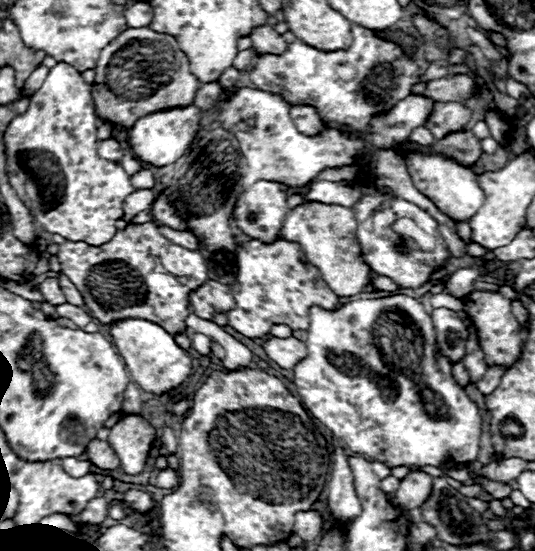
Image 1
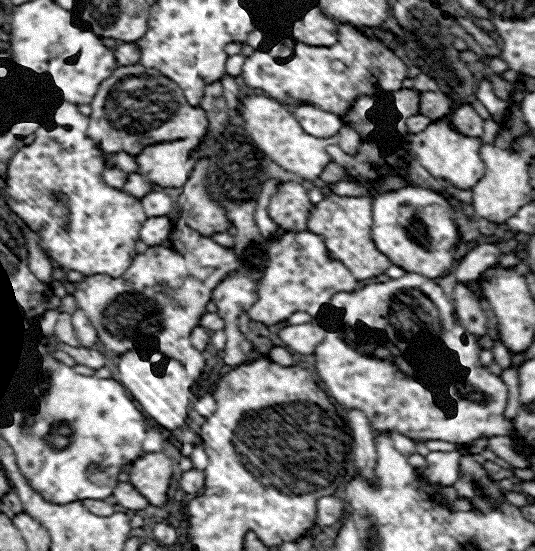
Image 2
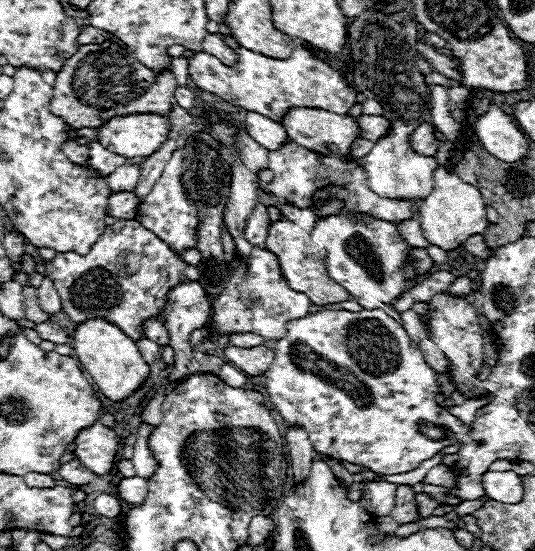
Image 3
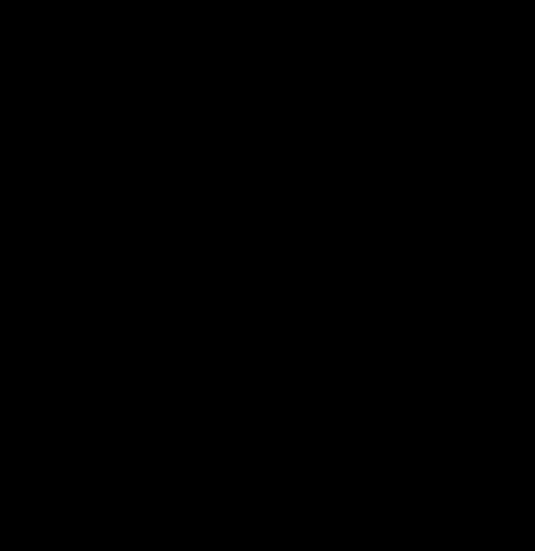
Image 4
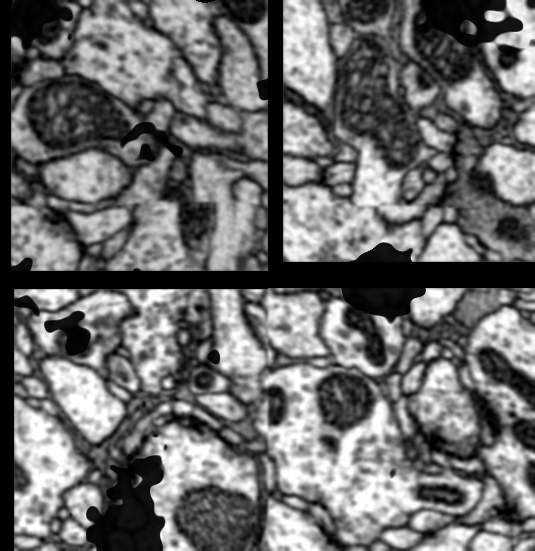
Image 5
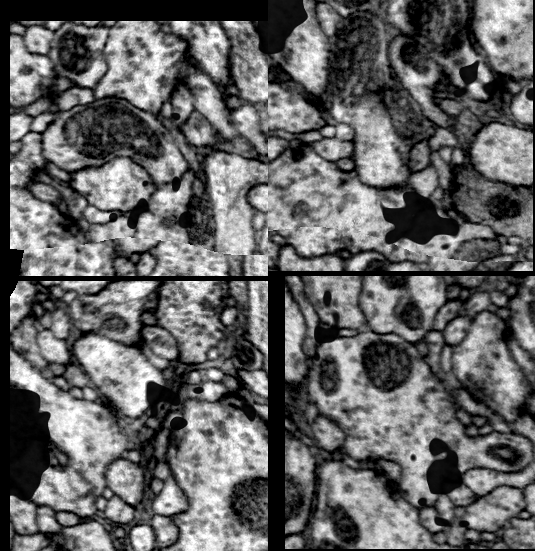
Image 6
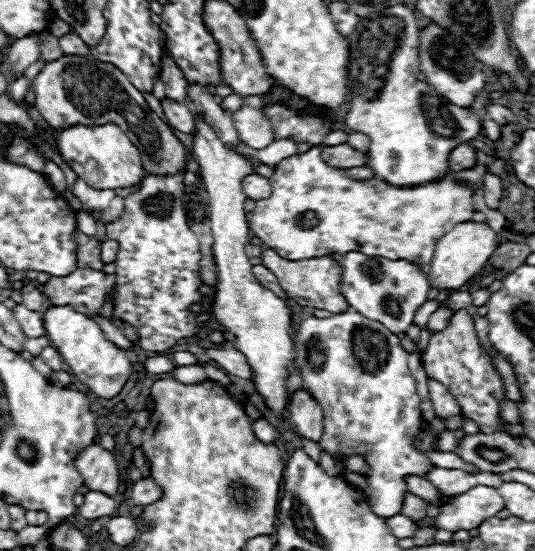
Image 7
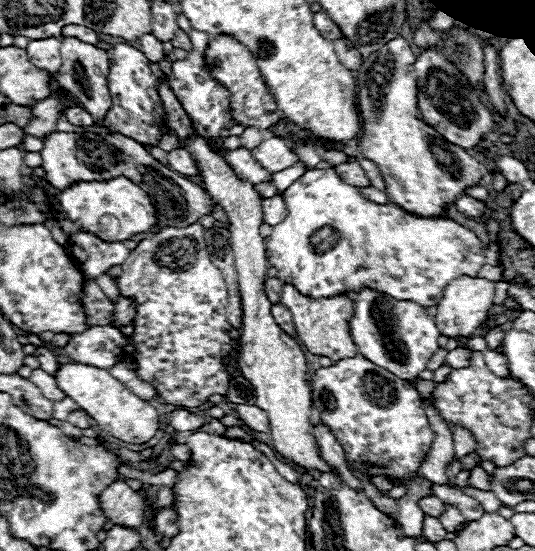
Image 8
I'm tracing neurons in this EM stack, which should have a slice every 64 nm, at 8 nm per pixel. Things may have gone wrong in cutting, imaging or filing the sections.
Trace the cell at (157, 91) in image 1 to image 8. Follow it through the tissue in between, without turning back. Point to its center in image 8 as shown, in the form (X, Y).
(178, 202)

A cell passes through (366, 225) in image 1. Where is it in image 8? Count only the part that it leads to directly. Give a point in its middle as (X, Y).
(399, 337)

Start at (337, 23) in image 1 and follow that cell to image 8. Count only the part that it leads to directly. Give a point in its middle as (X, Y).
(228, 60)

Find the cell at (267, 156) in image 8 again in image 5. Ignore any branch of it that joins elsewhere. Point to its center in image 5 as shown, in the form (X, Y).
(224, 118)

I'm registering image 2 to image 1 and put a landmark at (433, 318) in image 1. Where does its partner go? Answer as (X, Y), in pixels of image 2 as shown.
(452, 301)

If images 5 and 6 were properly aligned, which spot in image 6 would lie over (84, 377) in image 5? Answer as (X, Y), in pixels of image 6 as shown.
(124, 356)

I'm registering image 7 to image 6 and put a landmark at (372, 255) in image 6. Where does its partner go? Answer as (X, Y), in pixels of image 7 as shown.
(367, 254)

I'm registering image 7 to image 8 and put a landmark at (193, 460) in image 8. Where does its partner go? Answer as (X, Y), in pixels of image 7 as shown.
(159, 411)

